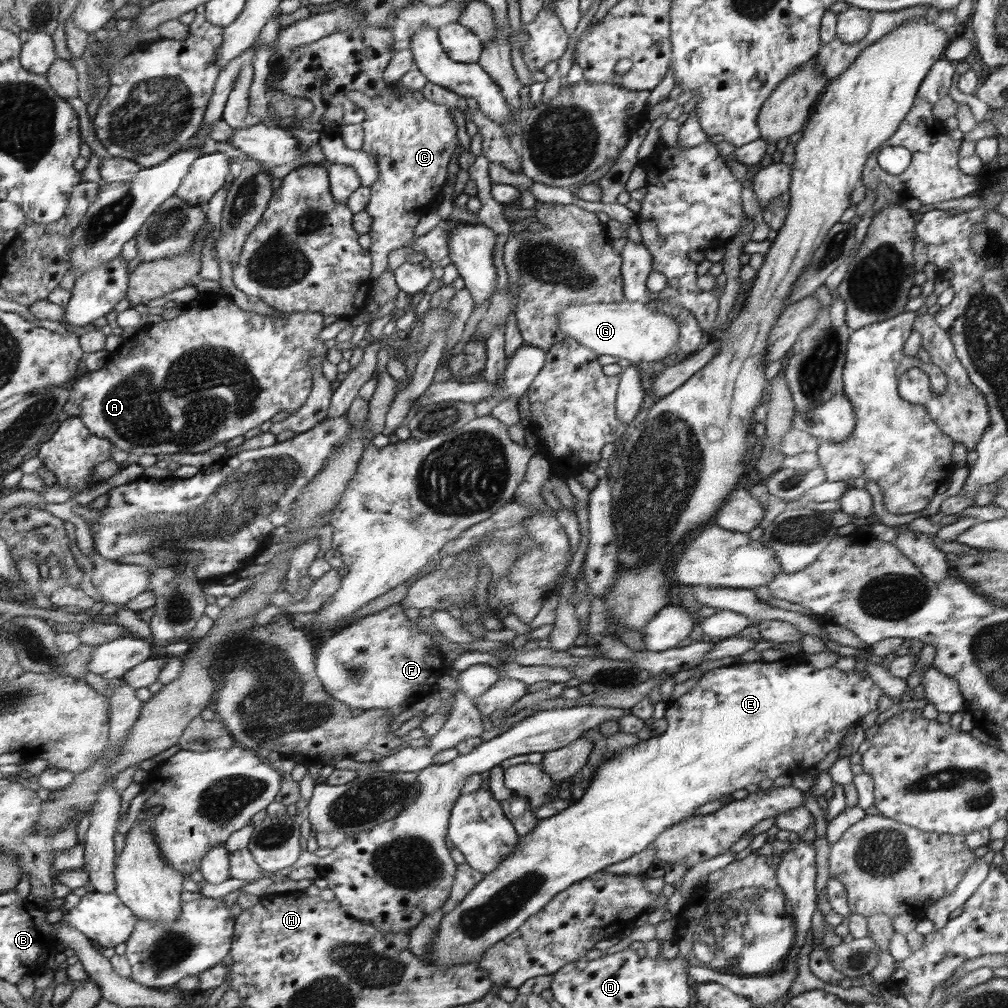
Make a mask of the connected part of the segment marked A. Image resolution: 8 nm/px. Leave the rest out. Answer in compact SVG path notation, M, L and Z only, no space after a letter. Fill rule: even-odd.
M220 294L203 295L191 300L182 313L172 320L163 320L158 323L152 323L144 326L137 334L125 342L117 351L112 353L106 366L100 370L89 372L77 382L70 385L72 392L70 400L64 404L61 417L78 417L90 428L92 434L99 435L100 438L111 439L115 446L120 450L125 450L132 457L137 458L143 454L164 454L167 457L171 454L198 454L214 448L219 444L231 445L240 441L244 434L252 428L258 428L260 424L268 422L272 416L287 416L294 414L304 402L308 400L311 390L314 388L314 378L312 370L314 367L320 367L322 361L326 359L328 348L325 342L318 340L318 335L324 330L324 315L316 312L303 313L283 313L276 311L278 316L266 316L251 311L240 309L232 298ZM313 357L318 362L308 362Z

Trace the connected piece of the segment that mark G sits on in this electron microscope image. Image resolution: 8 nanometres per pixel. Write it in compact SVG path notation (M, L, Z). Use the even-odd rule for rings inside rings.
M642 302L584 303L564 307L559 314L560 330L566 338L582 343L596 354L613 356L632 364L662 361L674 354L681 327L676 318Z

